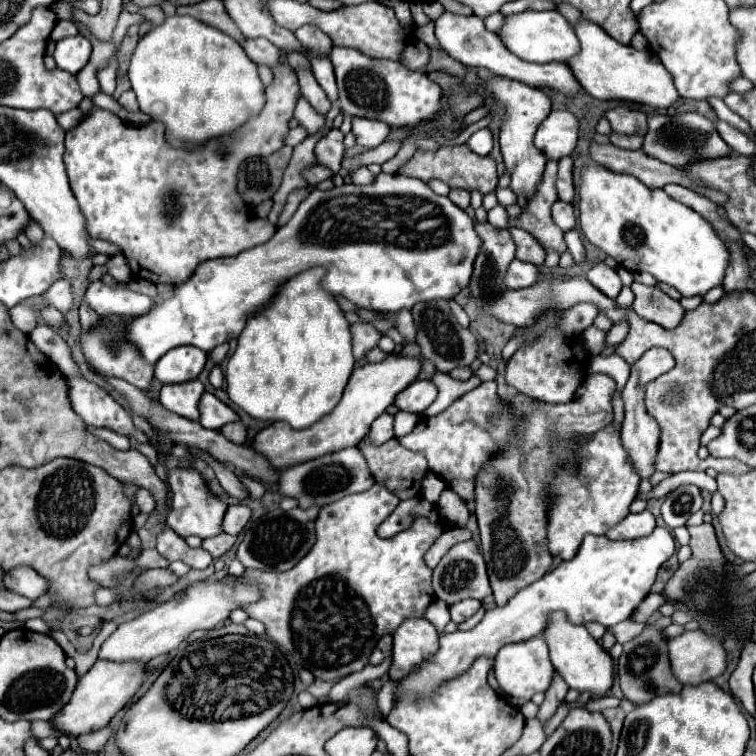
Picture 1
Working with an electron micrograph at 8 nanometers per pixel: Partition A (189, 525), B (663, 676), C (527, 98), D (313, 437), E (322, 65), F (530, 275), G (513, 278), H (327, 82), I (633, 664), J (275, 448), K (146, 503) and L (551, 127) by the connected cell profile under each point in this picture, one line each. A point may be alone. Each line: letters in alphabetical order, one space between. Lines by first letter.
A
B I
C
D J
E H
F G
K
L

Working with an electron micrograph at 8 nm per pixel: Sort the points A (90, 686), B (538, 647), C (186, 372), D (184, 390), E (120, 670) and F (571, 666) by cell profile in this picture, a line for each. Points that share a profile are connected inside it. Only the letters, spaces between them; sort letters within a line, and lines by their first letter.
A E
B
C
D
F

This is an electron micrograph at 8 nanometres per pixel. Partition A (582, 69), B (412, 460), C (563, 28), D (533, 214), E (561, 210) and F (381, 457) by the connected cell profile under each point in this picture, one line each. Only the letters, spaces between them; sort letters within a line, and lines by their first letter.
A
B F
C
D
E

